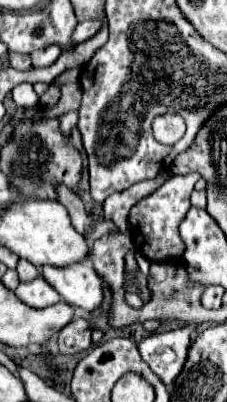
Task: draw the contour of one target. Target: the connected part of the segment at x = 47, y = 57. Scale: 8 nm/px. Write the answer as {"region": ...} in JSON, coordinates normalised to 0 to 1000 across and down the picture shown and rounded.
{"region":[[[233,112],[225,122],[181,122],[172,132],[137,132],[137,167],[216,167],[251,152],[260,137],[269,137],[269,122]]]}

